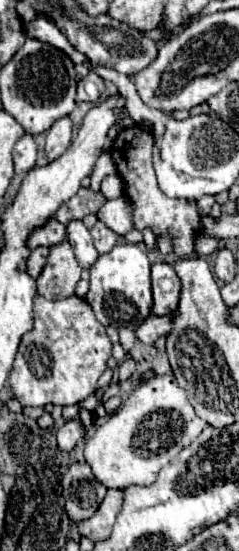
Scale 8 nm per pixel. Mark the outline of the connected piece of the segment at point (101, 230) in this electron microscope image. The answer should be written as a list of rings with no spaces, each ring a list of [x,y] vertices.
[[[96,222],[94,226],[92,226],[92,238],[94,238],[94,246],[96,246],[96,250],[100,252],[100,254],[106,254],[106,252],[110,252],[114,246],[116,246],[116,242],[118,242],[118,234],[114,234],[104,222]]]

